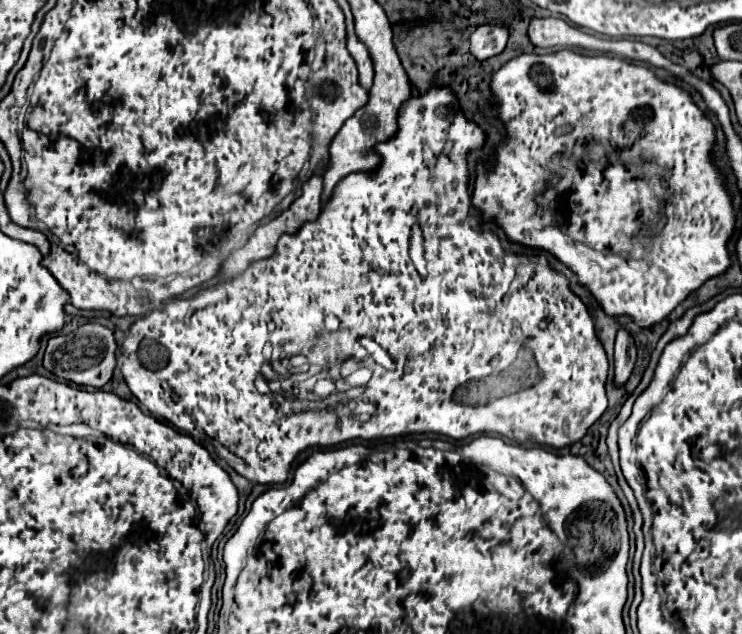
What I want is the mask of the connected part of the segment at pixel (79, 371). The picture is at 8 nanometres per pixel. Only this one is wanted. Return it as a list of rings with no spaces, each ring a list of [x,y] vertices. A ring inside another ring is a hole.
[[[86,323],[68,335],[60,333],[48,341],[44,351],[44,367],[60,379],[100,389],[112,379],[112,371],[116,365],[114,353],[116,353],[116,341],[112,331],[103,325]]]

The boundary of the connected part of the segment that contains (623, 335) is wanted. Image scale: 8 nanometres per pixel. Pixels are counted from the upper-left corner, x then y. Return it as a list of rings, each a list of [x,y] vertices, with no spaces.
[[[620,327],[618,333],[616,333],[616,345],[614,345],[614,373],[616,373],[614,381],[618,385],[626,383],[626,379],[632,373],[634,363],[636,363],[634,339],[624,327]]]

